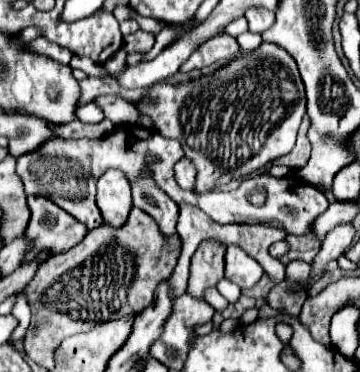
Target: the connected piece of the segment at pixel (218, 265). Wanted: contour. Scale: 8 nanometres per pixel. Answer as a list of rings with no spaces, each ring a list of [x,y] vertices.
[[[206,239],[192,255],[188,293],[202,299],[204,289],[216,285],[224,277],[224,251],[216,239]]]

